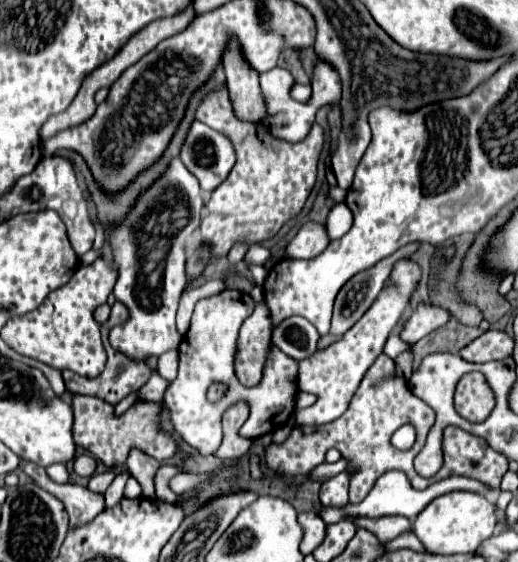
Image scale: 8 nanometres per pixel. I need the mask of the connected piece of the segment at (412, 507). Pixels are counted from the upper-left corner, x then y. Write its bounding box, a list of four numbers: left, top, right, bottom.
[320,471,488,523]

